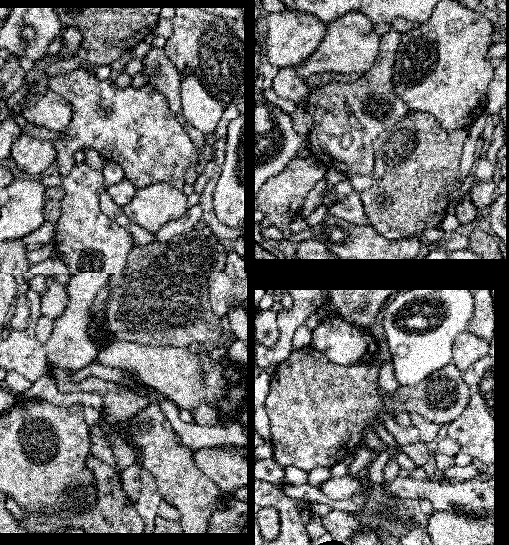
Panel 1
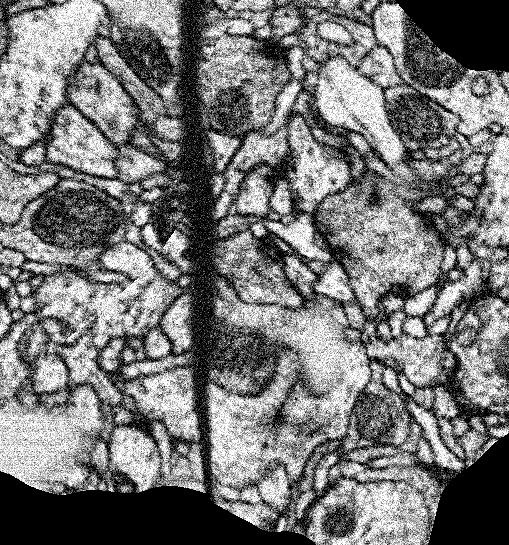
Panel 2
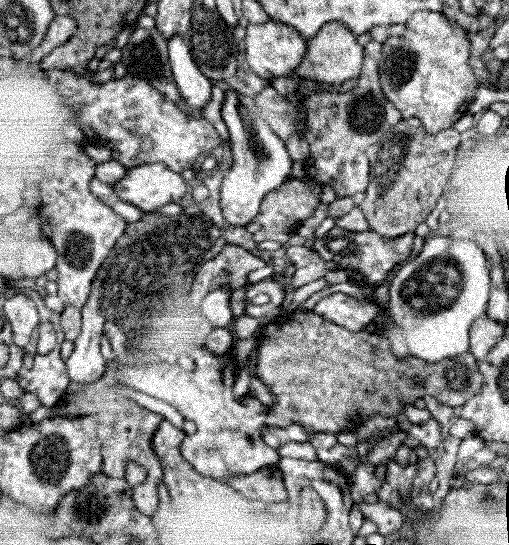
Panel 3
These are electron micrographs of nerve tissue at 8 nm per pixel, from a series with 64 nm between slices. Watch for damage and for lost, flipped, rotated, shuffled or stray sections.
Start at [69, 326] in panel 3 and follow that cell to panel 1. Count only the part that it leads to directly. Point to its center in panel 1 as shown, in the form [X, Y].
[55, 302]

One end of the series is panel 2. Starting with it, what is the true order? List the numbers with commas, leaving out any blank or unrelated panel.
2, 1, 3

